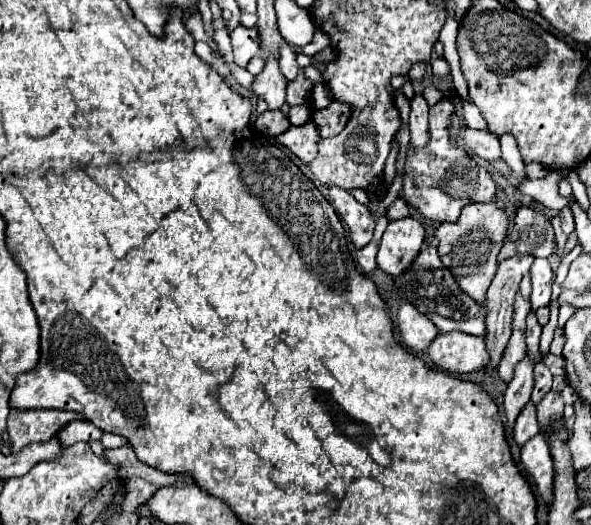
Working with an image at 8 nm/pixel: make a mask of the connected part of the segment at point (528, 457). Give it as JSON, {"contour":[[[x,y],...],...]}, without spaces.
{"contour":[[[545,435],[533,437],[533,441],[527,441],[521,447],[521,467],[527,471],[529,479],[533,479],[535,491],[541,497],[545,507],[551,507],[553,503],[553,457],[551,447],[547,443]]]}

